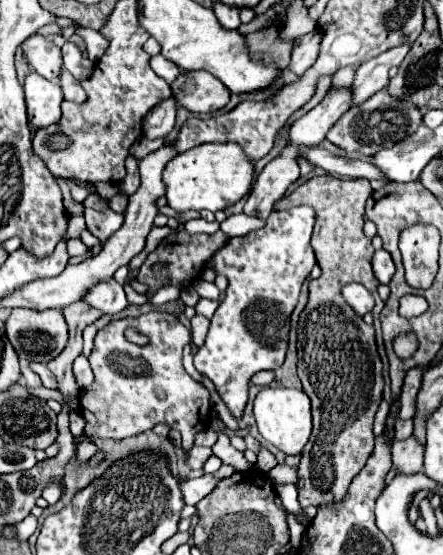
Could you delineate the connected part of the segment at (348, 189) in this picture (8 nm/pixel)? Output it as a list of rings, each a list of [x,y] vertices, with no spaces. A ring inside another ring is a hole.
[[[318,176],[318,178],[312,178],[312,180],[308,180],[308,182],[304,182],[302,186],[298,186],[290,196],[286,196],[286,198],[282,198],[282,200],[278,200],[276,202],[276,210],[288,210],[288,208],[292,208],[292,206],[302,206],[302,204],[306,204],[306,206],[312,206],[314,210],[316,210],[316,226],[314,226],[314,234],[312,234],[312,248],[314,248],[314,252],[316,252],[316,260],[318,260],[318,266],[322,268],[322,276],[318,278],[318,280],[310,280],[310,298],[308,298],[308,304],[306,304],[306,308],[302,310],[302,314],[300,314],[300,322],[298,322],[298,378],[300,378],[300,382],[302,382],[302,388],[304,388],[304,392],[310,396],[310,400],[312,400],[312,418],[314,418],[314,430],[312,430],[312,436],[310,436],[310,440],[308,440],[308,444],[306,444],[306,448],[304,448],[304,452],[302,452],[302,462],[300,462],[300,466],[298,466],[298,482],[296,482],[296,488],[298,488],[298,496],[302,496],[302,504],[304,504],[304,498],[306,500],[310,500],[310,502],[306,502],[306,504],[314,504],[314,500],[318,498],[318,500],[324,500],[322,496],[344,496],[346,492],[348,492],[348,486],[350,486],[350,480],[354,478],[354,476],[358,476],[360,474],[360,470],[364,468],[364,464],[366,464],[366,460],[372,456],[372,450],[374,450],[374,434],[372,434],[372,422],[374,422],[374,414],[376,414],[376,410],[378,410],[378,406],[380,406],[380,402],[382,402],[382,388],[384,388],[384,378],[382,378],[382,360],[380,360],[380,356],[378,356],[378,348],[376,348],[376,340],[374,340],[374,328],[372,326],[366,326],[364,324],[364,320],[342,300],[342,288],[346,286],[346,284],[350,284],[350,282],[358,282],[358,284],[362,284],[362,286],[366,286],[366,288],[378,288],[378,280],[376,280],[376,276],[374,276],[374,272],[372,272],[372,254],[374,254],[374,248],[372,248],[372,240],[364,234],[364,230],[362,230],[362,226],[364,226],[364,204],[366,204],[366,200],[372,196],[372,186],[370,186],[370,182],[366,180],[366,178],[356,178],[356,180],[348,180],[348,182],[344,182],[344,180],[336,180],[336,178],[332,178],[332,176]]]

